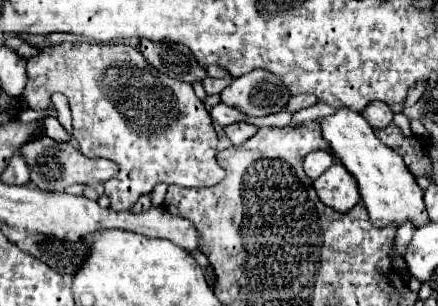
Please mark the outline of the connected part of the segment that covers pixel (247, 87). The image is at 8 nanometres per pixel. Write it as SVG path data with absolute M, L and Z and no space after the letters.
M254 69L242 77L236 77L222 93L222 103L236 107L248 115L270 115L286 107L290 93L280 85L274 73Z

